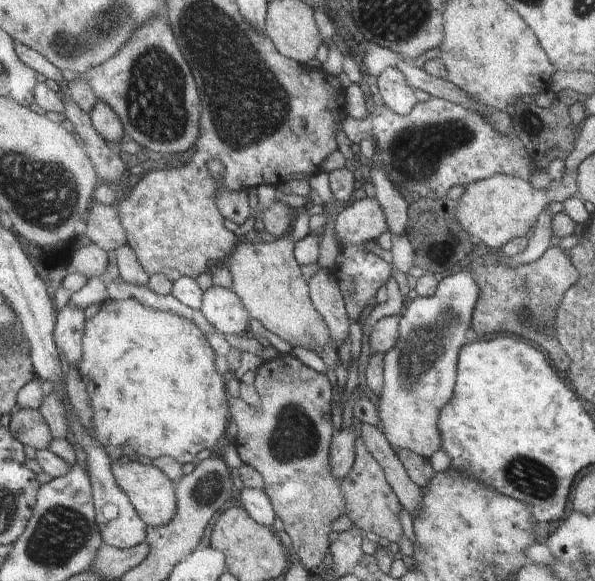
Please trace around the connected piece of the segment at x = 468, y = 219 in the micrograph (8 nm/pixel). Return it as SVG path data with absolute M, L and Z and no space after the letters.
M569 163L566 166L565 175L559 181L551 180L545 189L533 189L529 183L504 174L496 174L488 179L479 179L465 185L455 208L457 223L465 229L465 233L473 236L481 247L499 249L511 239L528 236L534 227L537 215L549 203L561 202L571 195L577 195L576 169Z

